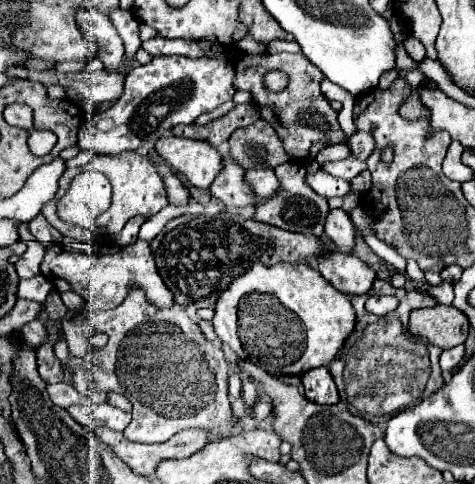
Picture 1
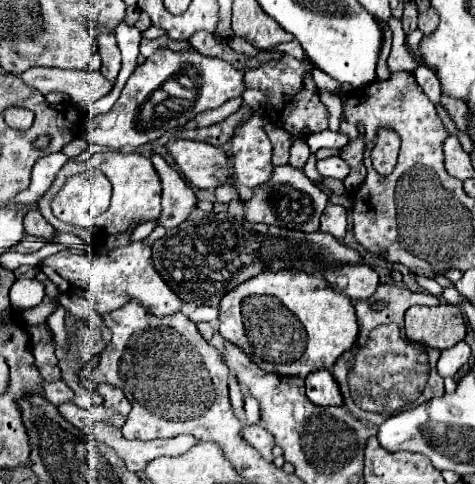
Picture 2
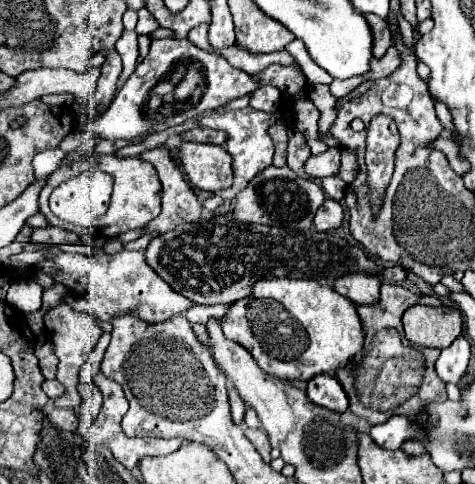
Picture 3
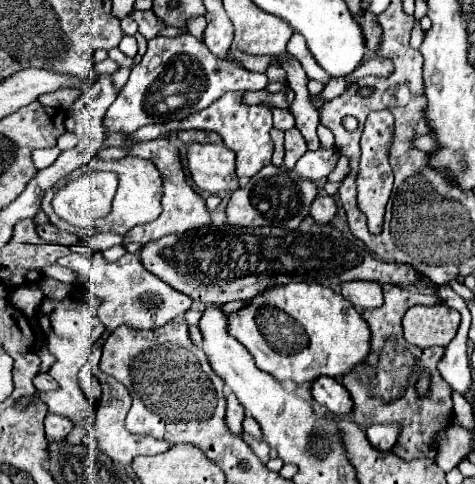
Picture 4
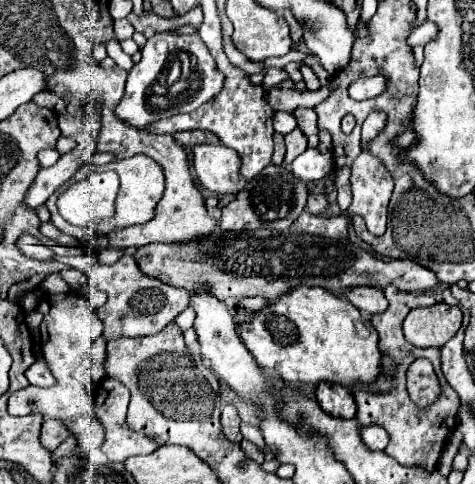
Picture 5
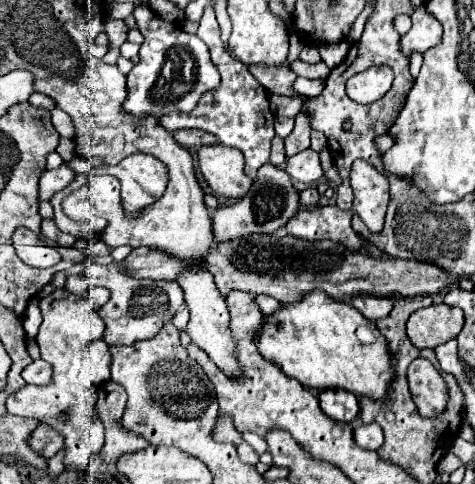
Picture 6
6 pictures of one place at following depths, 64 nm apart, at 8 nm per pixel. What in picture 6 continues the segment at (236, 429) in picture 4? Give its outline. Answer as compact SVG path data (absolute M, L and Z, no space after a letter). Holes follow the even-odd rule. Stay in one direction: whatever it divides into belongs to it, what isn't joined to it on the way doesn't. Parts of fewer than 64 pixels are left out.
M226 414L218 416L216 428L214 428L214 440L216 442L228 442L228 444L234 444L234 446L238 446L242 442L242 434L234 428L230 416L226 416Z

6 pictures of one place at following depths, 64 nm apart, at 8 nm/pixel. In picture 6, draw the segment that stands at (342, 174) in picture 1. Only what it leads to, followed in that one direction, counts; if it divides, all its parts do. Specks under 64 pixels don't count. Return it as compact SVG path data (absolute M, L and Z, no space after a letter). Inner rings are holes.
M304 150L292 158L286 160L284 170L292 176L294 182L302 182L302 184L312 184L318 178L322 178L322 166L320 166L320 156L314 150Z

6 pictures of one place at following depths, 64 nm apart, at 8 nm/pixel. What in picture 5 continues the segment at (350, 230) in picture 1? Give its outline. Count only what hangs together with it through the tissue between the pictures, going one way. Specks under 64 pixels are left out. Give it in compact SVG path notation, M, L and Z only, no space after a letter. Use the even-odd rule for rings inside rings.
M310 194L308 196L308 210L316 216L322 216L328 208L328 200L326 200L326 194Z

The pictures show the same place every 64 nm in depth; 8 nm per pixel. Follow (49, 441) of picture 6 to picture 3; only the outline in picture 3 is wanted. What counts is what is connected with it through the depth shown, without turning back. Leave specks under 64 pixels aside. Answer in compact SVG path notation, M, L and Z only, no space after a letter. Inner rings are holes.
M52 402L46 404L48 420L58 430L76 430L78 428L78 412L72 408L56 408Z

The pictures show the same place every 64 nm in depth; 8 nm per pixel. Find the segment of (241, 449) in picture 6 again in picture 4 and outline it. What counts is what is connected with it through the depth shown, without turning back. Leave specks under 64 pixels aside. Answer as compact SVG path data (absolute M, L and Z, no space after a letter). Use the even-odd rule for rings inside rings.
M243 433L243 438L246 443L254 450L254 453L260 460L266 464L270 458L268 458L268 452L270 452L270 446L266 444L266 440L254 440L250 434Z

